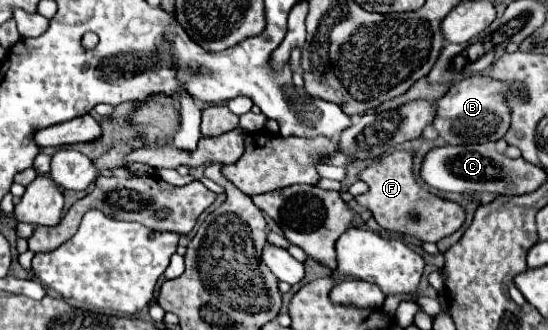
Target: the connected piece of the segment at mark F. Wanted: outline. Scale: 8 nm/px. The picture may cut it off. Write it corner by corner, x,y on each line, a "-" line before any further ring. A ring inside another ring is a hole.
394,151
378,161
372,161
358,173
358,179
368,185
368,191
364,195
358,195
356,201
368,207
378,225
388,231
398,231
420,241
438,243
440,239
458,231
466,219
464,209
456,201
448,201
418,185
414,177
414,151
-
412,211
418,211
418,221
410,219

